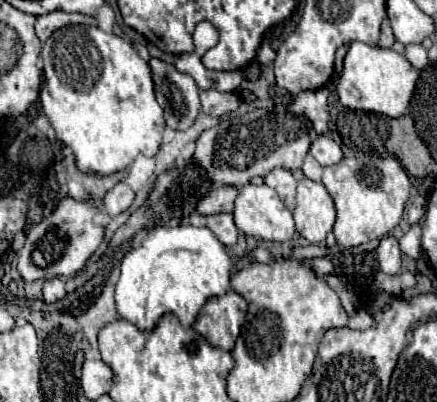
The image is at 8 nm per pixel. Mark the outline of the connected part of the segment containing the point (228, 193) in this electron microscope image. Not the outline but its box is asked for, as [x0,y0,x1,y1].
[198,185,238,215]

